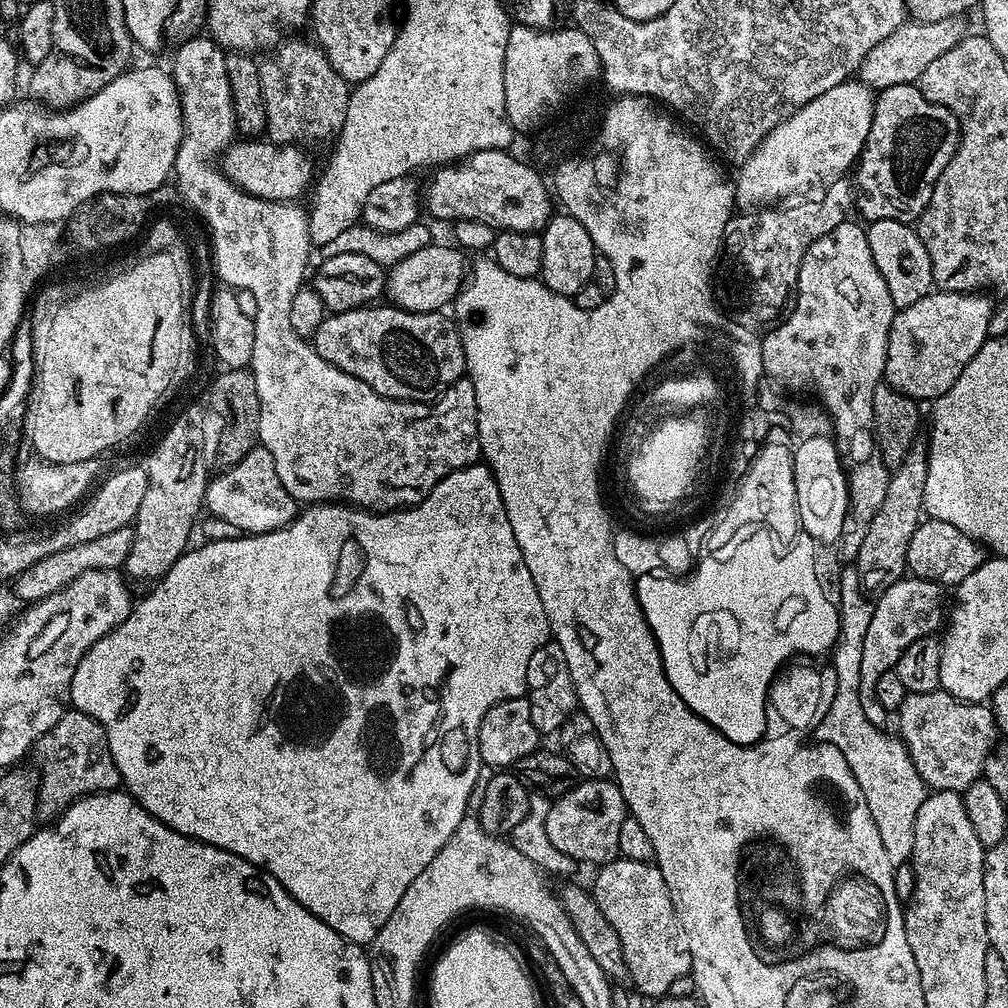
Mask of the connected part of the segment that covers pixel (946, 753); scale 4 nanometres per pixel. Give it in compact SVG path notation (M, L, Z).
M943 690L909 692L902 702L898 719L898 735L929 789L963 793L983 777L988 753L998 743L996 715L987 703L969 704Z

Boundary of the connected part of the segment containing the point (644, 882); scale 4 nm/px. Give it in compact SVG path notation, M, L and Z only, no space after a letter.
M617 858L603 865L596 876L594 895L602 914L606 914L606 922L614 926L614 934L622 942L622 954L626 958L626 966L632 975L632 984L647 998L659 998L668 994L673 981L692 971L692 955L688 942L680 930L680 923L672 905L670 894L666 890L666 878L662 878L659 868L652 862L634 862Z

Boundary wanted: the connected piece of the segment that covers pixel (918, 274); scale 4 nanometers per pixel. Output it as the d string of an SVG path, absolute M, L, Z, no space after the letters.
M873 220L867 225L866 231L870 254L874 254L874 264L878 266L882 278L886 278L886 290L890 290L890 298L896 309L914 306L918 298L933 291L930 254L926 254L926 246L922 246L922 238L918 238L912 224L897 220Z

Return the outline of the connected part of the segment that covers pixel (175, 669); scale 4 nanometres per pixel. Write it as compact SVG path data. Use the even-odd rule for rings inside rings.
M477 462L462 471L451 472L424 497L422 503L395 512L369 512L343 502L321 502L305 509L305 512L303 509L296 519L290 521L284 528L275 528L272 532L240 534L235 537L237 540L212 540L209 544L202 545L196 553L195 551L191 553L193 556L189 564L181 562L173 571L159 577L155 585L157 588L149 596L144 596L141 600L139 597L135 601L132 613L116 628L120 631L120 644L116 644L116 652L124 652L120 660L124 660L128 668L88 668L88 672L84 672L84 680L80 680L80 700L70 700L70 704L75 711L85 712L104 727L110 754L114 754L114 762L120 771L123 787L151 816L158 818L163 824L168 824L178 834L213 844L222 850L238 854L243 860L249 860L254 866L278 878L278 882L282 882L284 889L295 900L302 902L302 906L306 906L310 914L322 918L326 926L342 934L342 938L361 946L368 946L378 934L378 930L386 926L390 914L394 914L394 906L402 902L402 894L406 894L410 882L414 882L414 878L418 878L418 874L422 874L422 870L426 870L426 866L434 862L434 854L438 854L438 850L446 846L450 834L458 830L458 822L462 822L469 815L468 804L470 805L472 800L472 791L479 772L468 772L468 776L464 776L464 772L456 768L456 760L448 764L448 756L456 756L456 752L448 752L448 736L456 740L456 732L468 732L468 728L460 728L460 716L472 716L472 704L480 704L480 696L484 696L484 692L508 692L508 684L512 684L512 680L520 680L520 672L512 672L512 668L520 668L520 664L530 666L530 658L534 658L538 649L549 643L548 619L546 610L542 606L542 598L538 598L538 586L534 586L530 578L530 570L526 567L526 558L522 558L518 538L514 538L514 530L511 529L510 518L506 516L506 506L502 502L497 480L492 474L492 469L486 464ZM344 592L352 592L352 596L360 596L356 604L360 604L360 608L368 608L368 616L360 612L360 620L356 620L356 612L352 612L352 620L348 620L348 616L344 616L344 608L332 608L332 600L336 600L336 596L344 596ZM372 648L376 648L376 652L384 652L384 660L380 660L380 664L388 664L388 668L380 668L380 664L356 664L356 656L364 652L364 660L368 660L368 656L372 656ZM440 660L448 664L444 672L404 672L404 668L436 668ZM380 672L396 672L396 684L384 684L384 676L380 676ZM84 688L92 692L88 700L84 700ZM392 712L396 712L396 720L408 720L408 724L392 724L392 728L384 728L384 716L392 716Z

